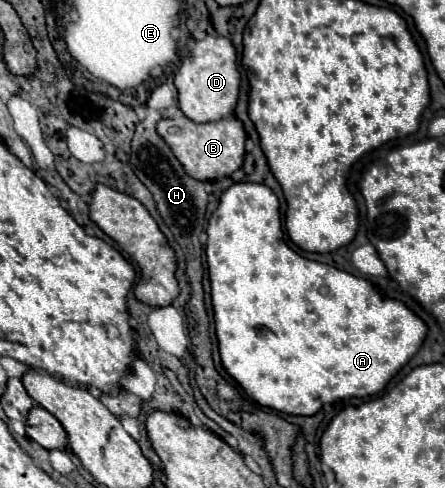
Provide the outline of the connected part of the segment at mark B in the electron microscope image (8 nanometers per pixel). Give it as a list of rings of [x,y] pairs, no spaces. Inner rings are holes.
[[[185,116],[165,118],[157,124],[157,134],[169,144],[171,152],[177,156],[181,166],[189,176],[201,182],[215,182],[225,176],[231,176],[241,168],[245,156],[245,130],[235,116],[227,116],[217,122],[195,124]]]

